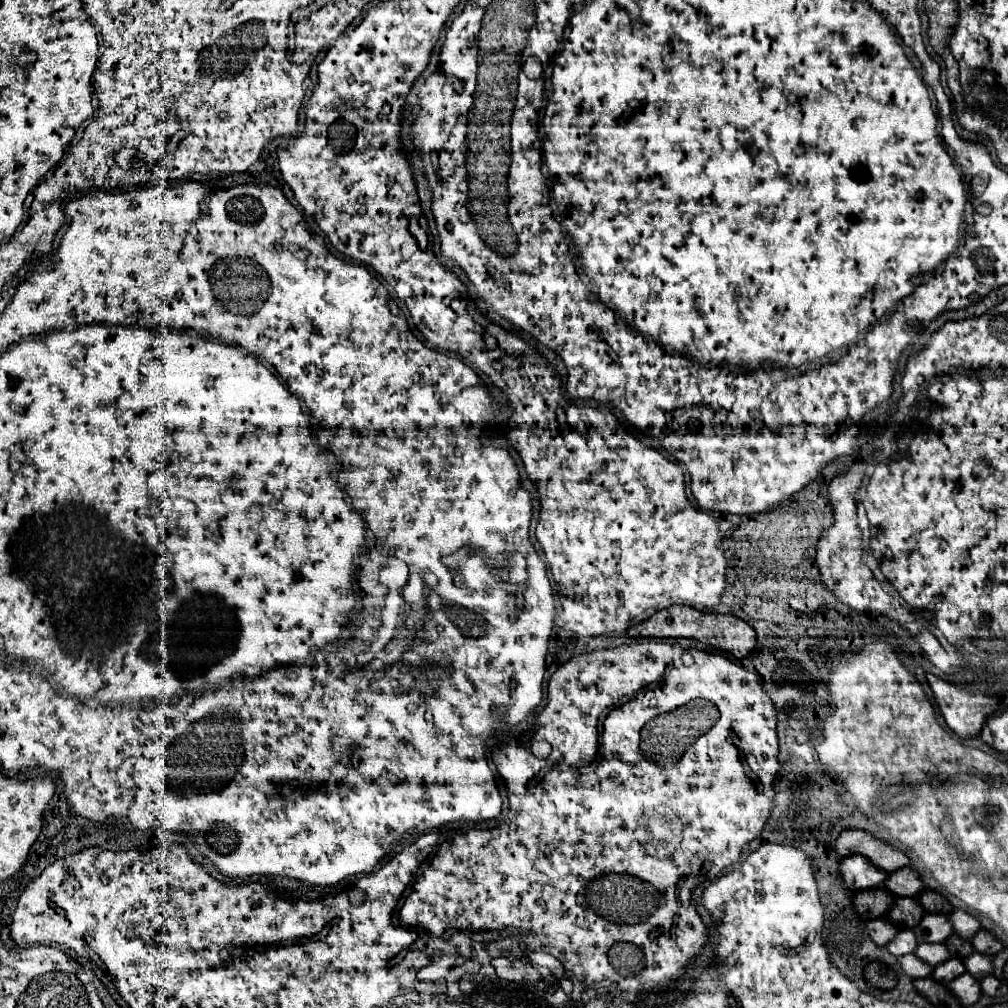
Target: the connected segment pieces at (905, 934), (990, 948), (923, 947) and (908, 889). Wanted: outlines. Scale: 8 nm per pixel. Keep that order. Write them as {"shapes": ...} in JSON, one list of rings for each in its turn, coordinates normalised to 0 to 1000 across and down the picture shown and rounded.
{"shapes":[[[[894,923],[878,940],[886,948],[896,948],[896,946],[904,946],[908,938],[910,938],[910,933],[908,933],[906,923]]],[[[971,923],[971,925],[965,929],[963,937],[965,937],[967,944],[977,946],[977,948],[987,948],[987,946],[995,940],[995,937],[993,937],[991,933],[987,933],[987,931],[985,931],[981,925],[977,925],[977,923]]],[[[912,937],[908,940],[908,948],[916,954],[920,954],[922,958],[934,956],[936,952],[939,952],[943,946],[939,944],[939,940],[936,937]]],[[[902,859],[884,865],[876,877],[888,889],[910,889],[916,883],[912,869]]]]}

